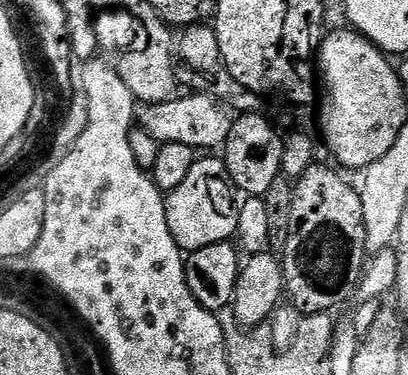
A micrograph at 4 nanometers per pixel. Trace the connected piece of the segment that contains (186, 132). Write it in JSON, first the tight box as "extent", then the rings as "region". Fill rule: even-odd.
{"extent":[137,94,234,152],"region":[[[184,94],[174,96],[164,102],[139,103],[137,105],[139,129],[150,132],[158,143],[186,144],[197,152],[212,152],[223,147],[230,136],[230,128],[234,121],[227,106],[205,94]]]}

